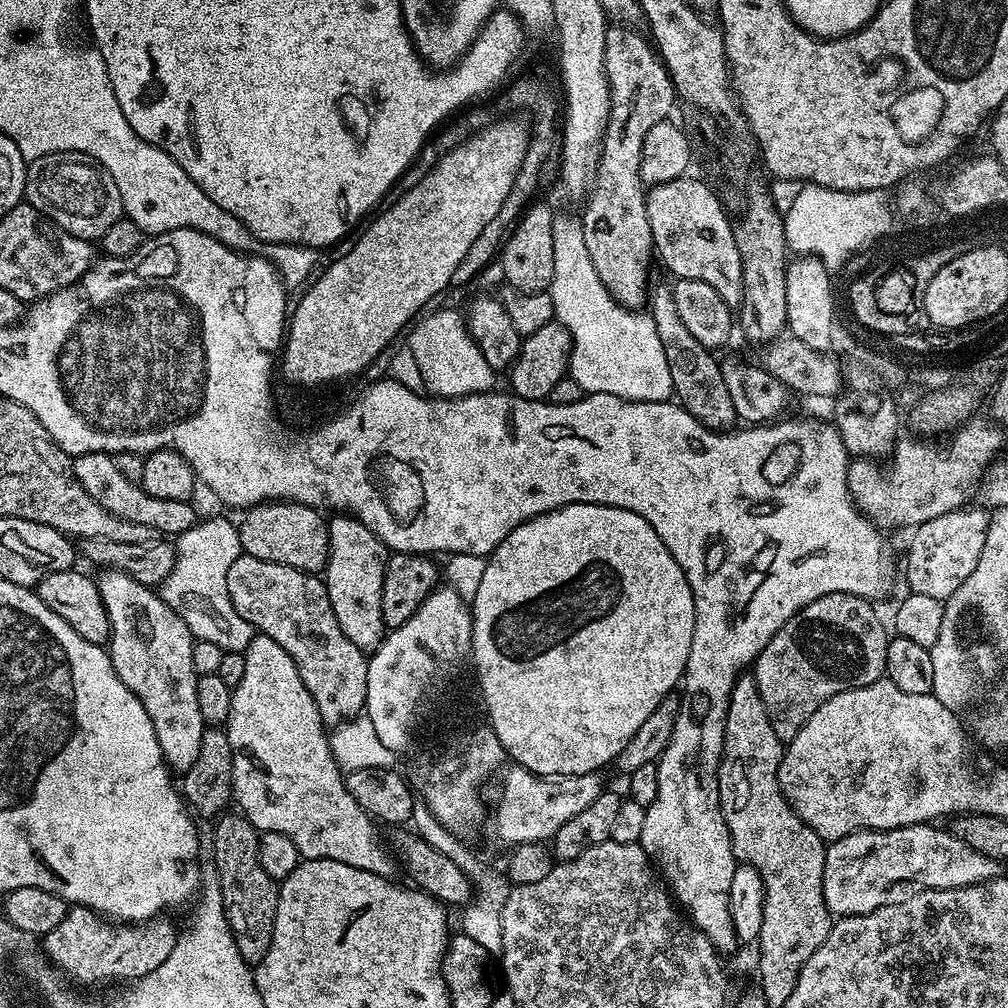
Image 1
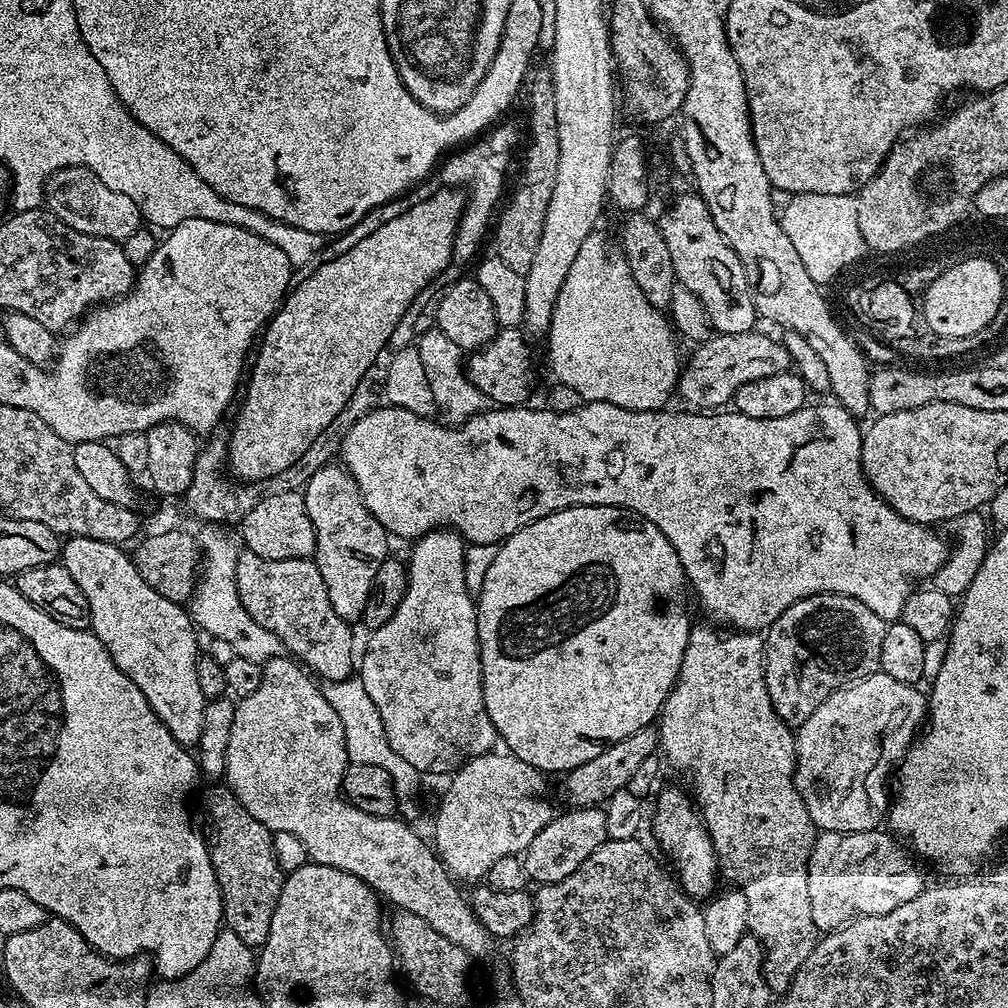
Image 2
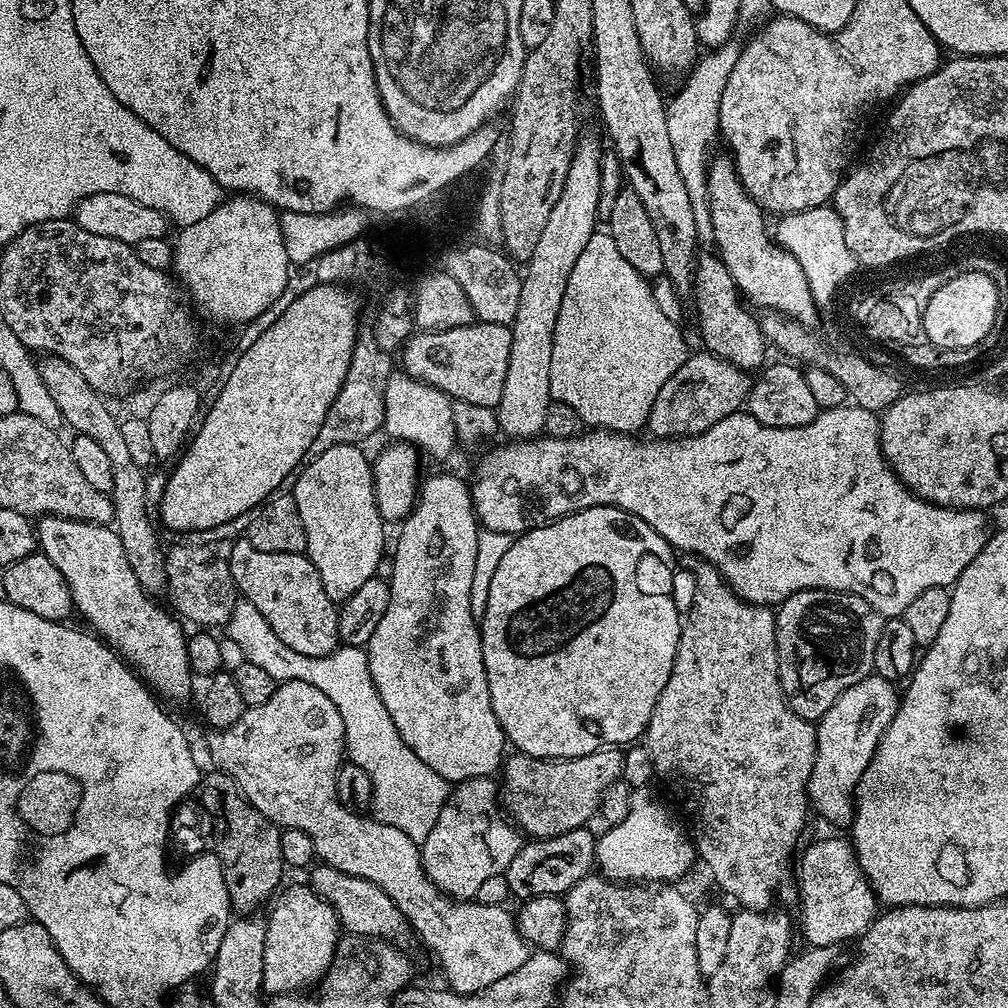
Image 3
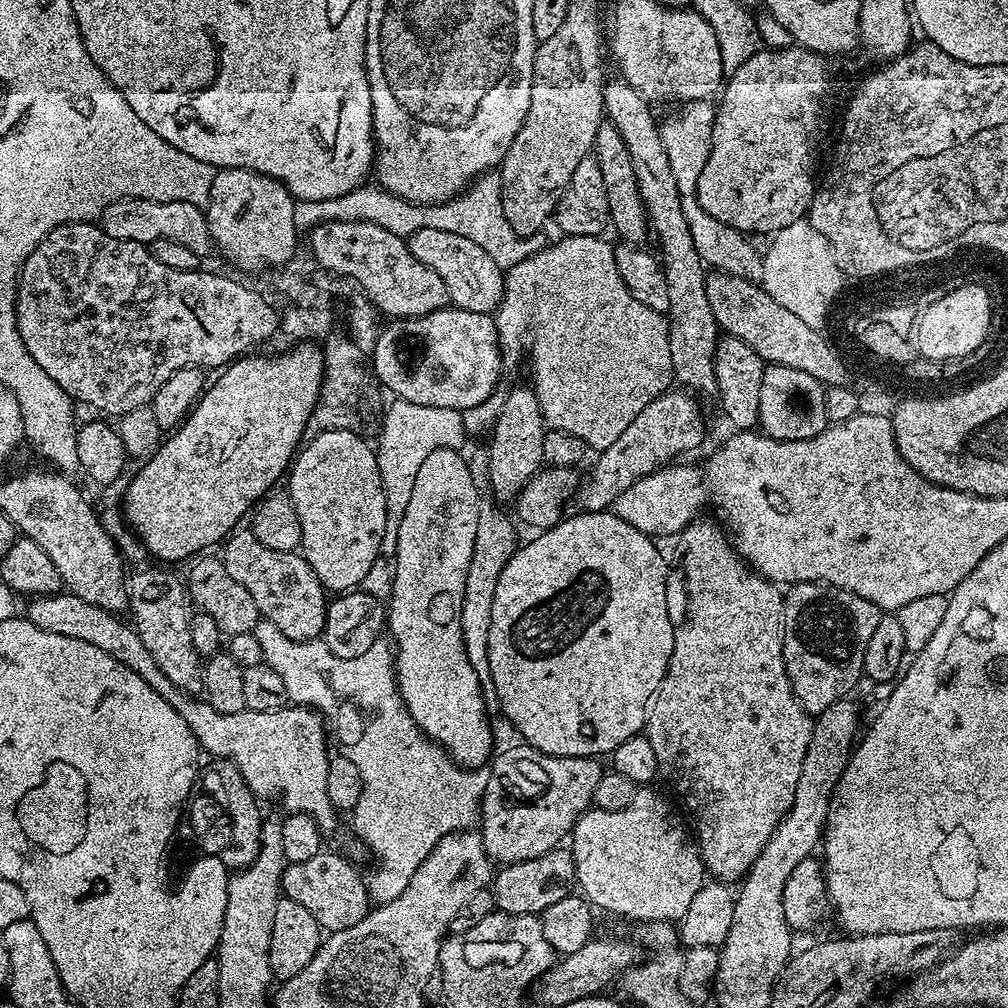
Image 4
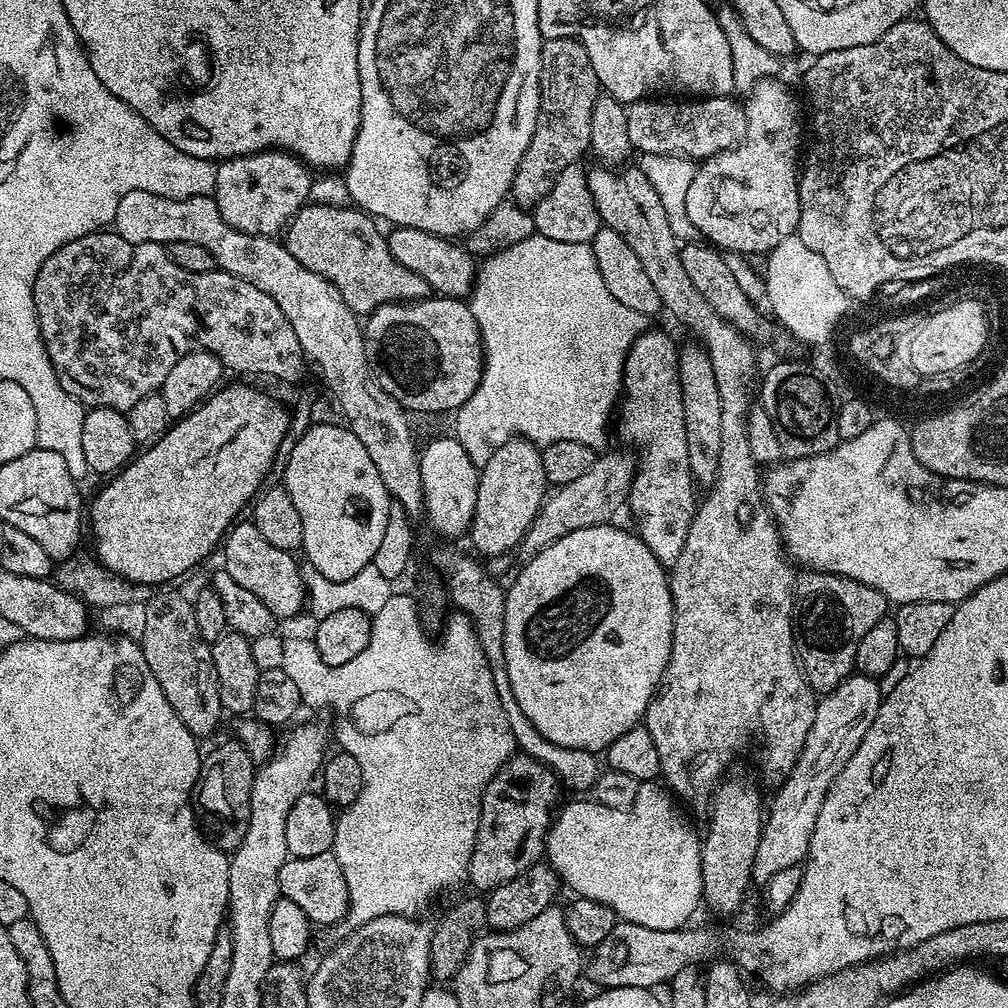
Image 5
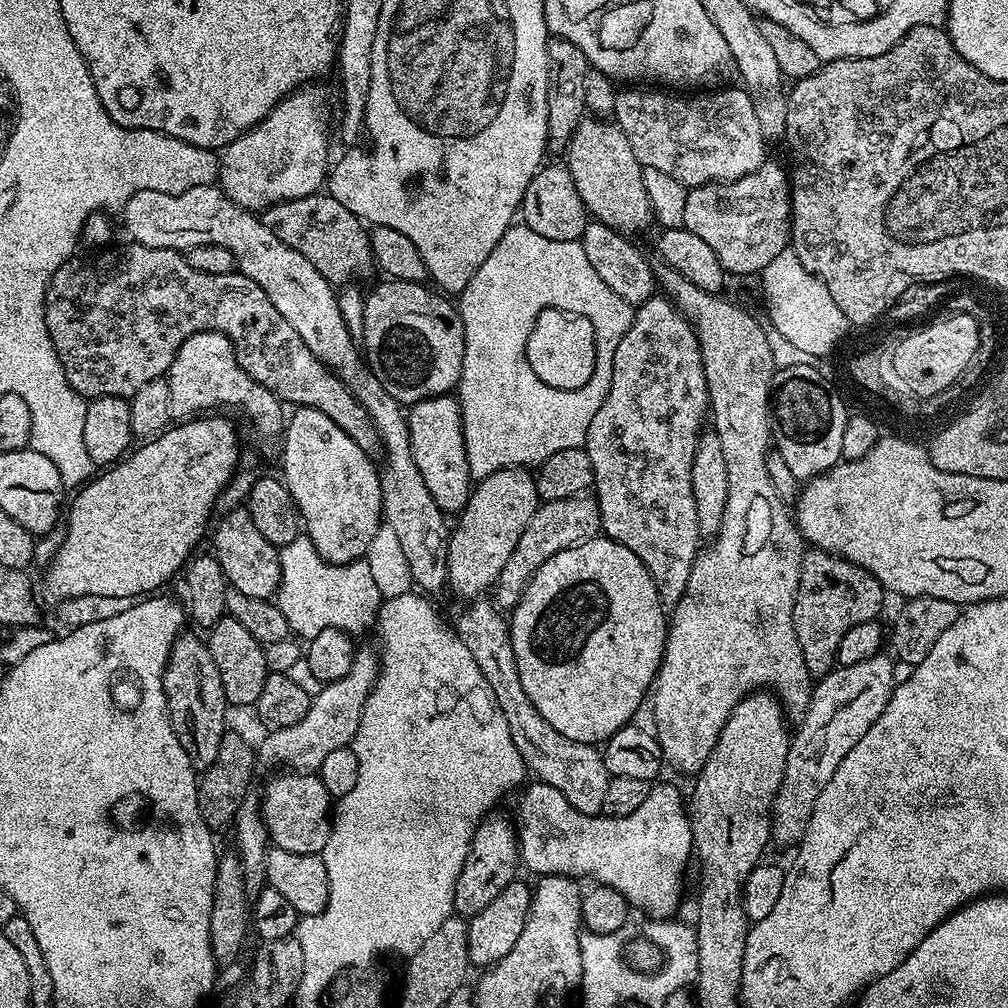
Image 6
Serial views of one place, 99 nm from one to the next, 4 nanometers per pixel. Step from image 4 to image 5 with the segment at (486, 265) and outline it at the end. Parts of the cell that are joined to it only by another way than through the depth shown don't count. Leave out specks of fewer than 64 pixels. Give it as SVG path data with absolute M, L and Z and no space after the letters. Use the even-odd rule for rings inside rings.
M393 227L387 233L390 254L406 266L406 270L414 270L426 283L433 293L441 296L454 296L464 298L472 291L472 285L476 282L478 271L477 261L473 253L463 243L449 242L445 237L435 236L421 228L397 228Z

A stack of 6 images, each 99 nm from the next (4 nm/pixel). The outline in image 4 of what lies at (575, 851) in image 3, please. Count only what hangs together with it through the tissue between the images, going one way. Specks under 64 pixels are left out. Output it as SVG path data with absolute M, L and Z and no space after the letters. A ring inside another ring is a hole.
M567 847L552 848L546 854L538 854L538 858L503 865L493 875L490 887L499 911L509 912L511 916L542 914L554 902L573 895L577 887L574 858Z

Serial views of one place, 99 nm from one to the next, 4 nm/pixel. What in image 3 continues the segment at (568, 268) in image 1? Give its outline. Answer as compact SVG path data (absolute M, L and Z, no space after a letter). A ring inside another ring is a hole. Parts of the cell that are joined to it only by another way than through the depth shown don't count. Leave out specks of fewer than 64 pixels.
M598 230L590 238L590 242L586 242L586 250L582 250L582 254L578 257L578 262L574 266L574 270L570 274L570 282L566 282L566 294L562 294L562 310L558 310L558 322L554 326L554 354L550 354L550 390L552 391L552 399L558 403L565 403L570 406L571 409L578 414L578 418L584 426L587 426L592 430L607 430L610 432L626 432L629 434L639 433L639 428L643 429L648 423L648 415L650 410L654 406L654 398L658 398L658 390L662 390L662 386L666 386L666 382L670 382L670 374L674 374L674 370L678 370L678 366L682 366L684 357L686 355L686 349L684 349L684 336L680 333L681 325L672 321L670 318L666 318L662 311L658 308L658 303L652 296L652 289L650 287L649 281L628 262L625 258L622 258L621 254L618 254L618 249L614 244L614 240L609 236L609 233L604 230Z

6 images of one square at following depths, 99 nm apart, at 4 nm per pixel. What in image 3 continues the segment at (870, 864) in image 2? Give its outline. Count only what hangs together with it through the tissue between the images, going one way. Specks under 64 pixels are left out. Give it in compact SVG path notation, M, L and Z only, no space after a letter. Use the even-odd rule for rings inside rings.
M832 836L829 840L816 840L806 848L804 857L802 852L798 860L798 884L800 880L800 926L807 943L814 948L836 948L843 940L855 941L876 919L878 901L856 861L851 843Z

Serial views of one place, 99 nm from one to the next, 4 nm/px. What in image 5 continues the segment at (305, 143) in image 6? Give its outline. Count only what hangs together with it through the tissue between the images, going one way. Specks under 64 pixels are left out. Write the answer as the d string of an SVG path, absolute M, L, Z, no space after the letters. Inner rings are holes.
M269 150L249 156L234 156L216 164L214 199L222 218L226 218L234 230L276 238L288 227L294 214L309 203L313 179L309 165L291 152Z

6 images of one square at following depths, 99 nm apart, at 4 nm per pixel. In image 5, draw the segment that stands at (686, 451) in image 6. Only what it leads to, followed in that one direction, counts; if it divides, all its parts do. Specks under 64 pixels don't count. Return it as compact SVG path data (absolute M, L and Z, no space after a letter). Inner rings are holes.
M643 332L630 346L624 359L622 399L614 420L614 432L640 451L626 501L627 511L632 511L636 519L634 531L650 546L650 554L654 554L660 564L674 565L678 554L682 554L682 546L686 546L686 534L698 507L698 495L690 470L690 454L686 454L680 348L666 333Z

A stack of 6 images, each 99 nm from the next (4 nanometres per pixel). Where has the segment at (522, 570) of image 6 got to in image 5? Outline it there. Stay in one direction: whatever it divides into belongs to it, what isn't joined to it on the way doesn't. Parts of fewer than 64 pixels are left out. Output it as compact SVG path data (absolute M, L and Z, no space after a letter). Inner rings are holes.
M607 452L597 455L590 470L586 470L586 474L581 474L574 482L559 485L545 499L540 513L534 518L534 522L526 530L524 539L518 545L521 557L536 556L543 548L558 542L558 538L574 530L607 524L619 508L625 507L628 492L632 489L632 476L636 473L636 460L633 457L623 456L620 452Z

